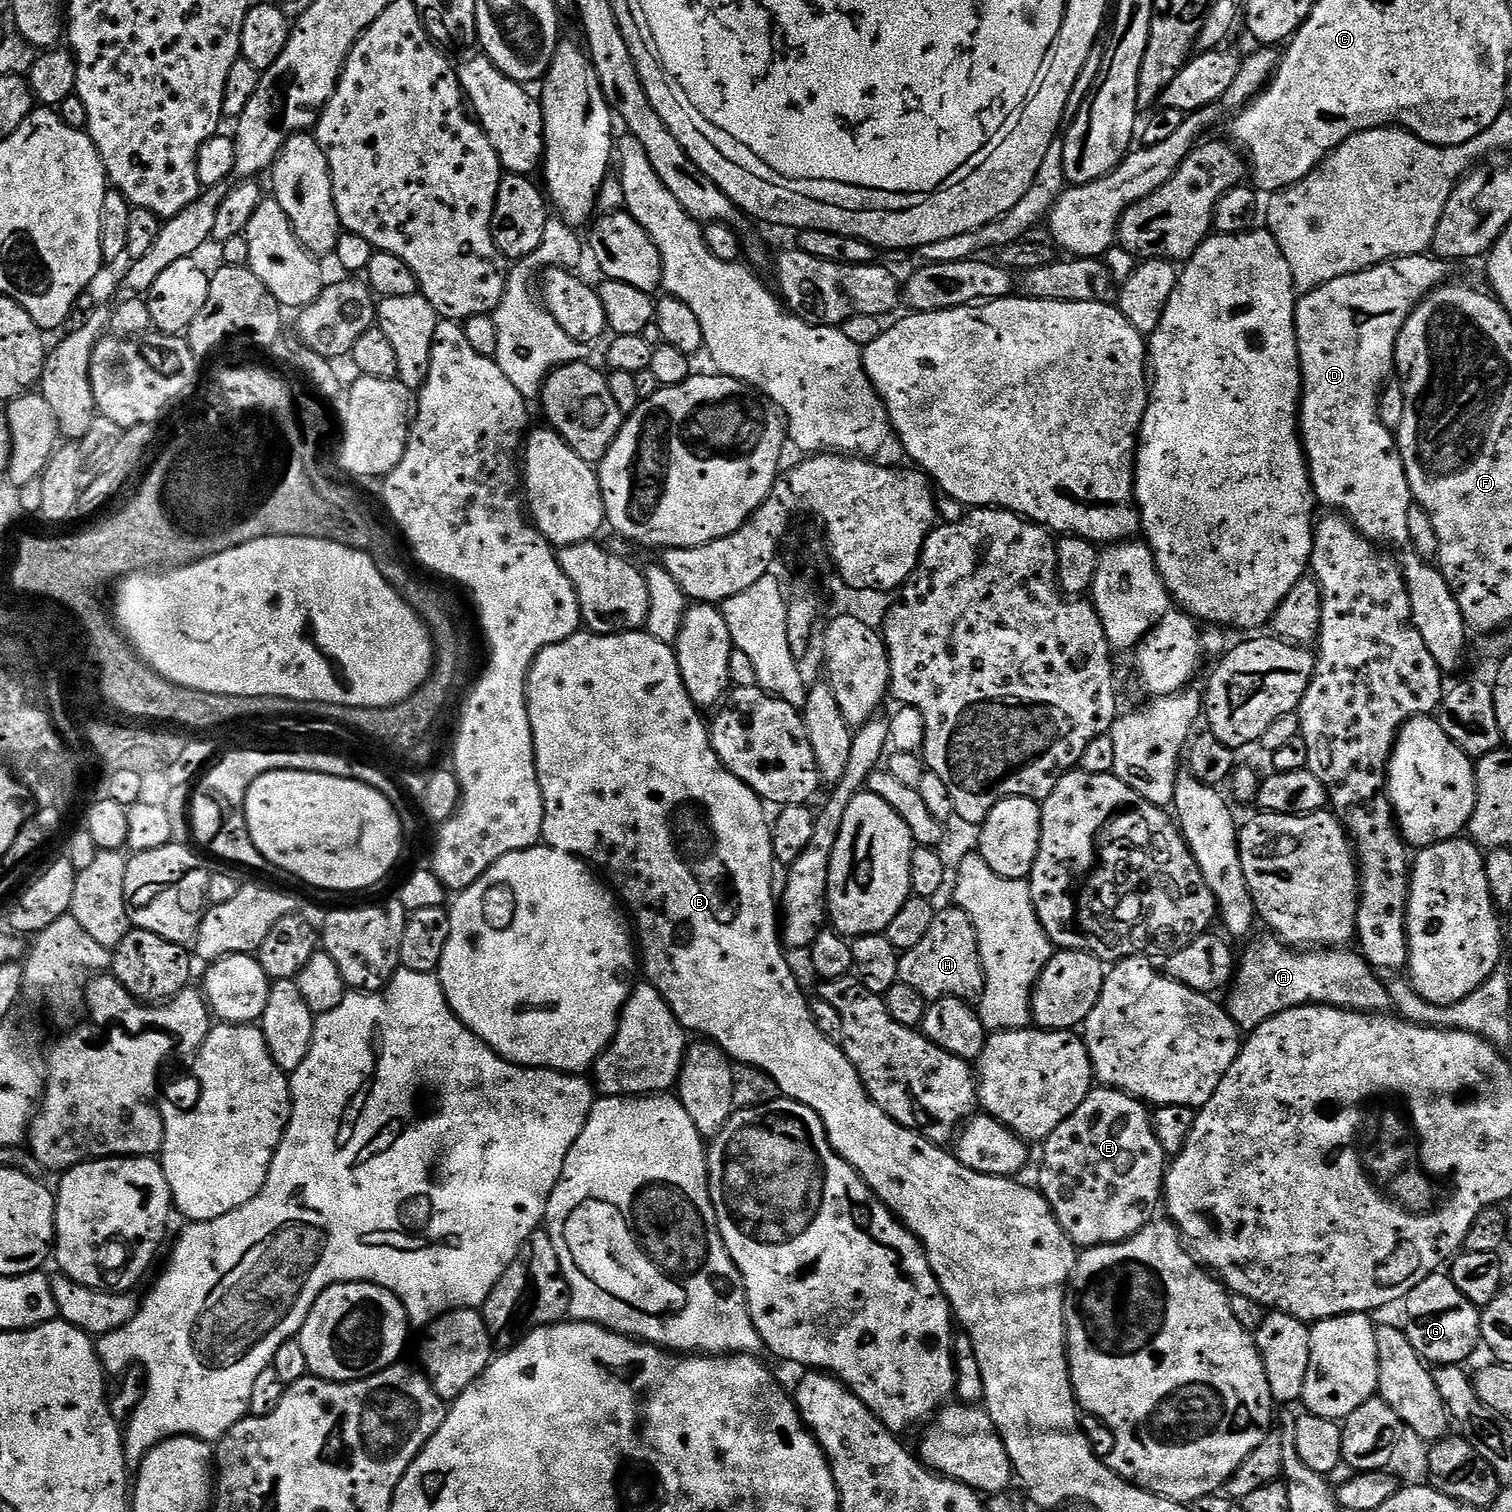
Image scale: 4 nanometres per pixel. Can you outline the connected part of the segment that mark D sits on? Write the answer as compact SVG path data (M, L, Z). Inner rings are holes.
M1432 254L1398 256L1361 272L1328 280L1321 288L1303 293L1296 302L1296 341L1302 381L1300 439L1308 458L1312 495L1328 507L1325 509L1348 519L1369 540L1385 545L1408 544L1406 514L1410 514L1414 501L1393 429L1380 421L1380 391L1384 379L1393 375L1396 340L1408 315L1429 292L1449 279L1448 268L1445 261Z

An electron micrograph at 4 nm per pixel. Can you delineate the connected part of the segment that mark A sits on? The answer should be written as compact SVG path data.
M1279 938L1271 939L1254 941L1235 965L1234 979L1226 992L1226 1011L1237 1028L1257 1028L1279 1012L1305 1008L1308 1004L1377 1014L1387 1013L1392 1008L1387 985L1380 982L1381 977L1368 967L1368 961L1359 951L1352 949L1351 952L1348 946L1301 950Z

